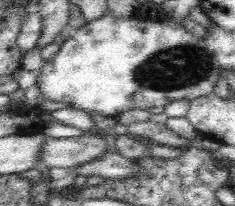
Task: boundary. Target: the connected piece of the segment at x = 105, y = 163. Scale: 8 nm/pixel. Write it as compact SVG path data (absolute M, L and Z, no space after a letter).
M109 131L103 132L102 136L104 142L106 142L106 152L89 163L84 163L83 165L78 165L78 167L68 170L74 173L75 177L78 175L84 175L84 177L100 175L100 177L105 179L112 179L112 177L130 177L134 171L138 173L135 165L129 159L121 157L117 152L117 147L115 146L117 134Z

